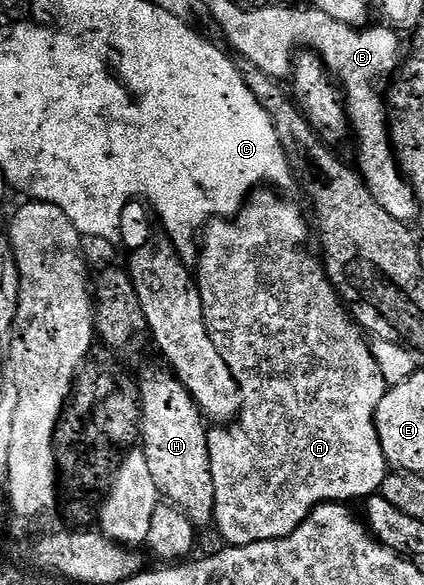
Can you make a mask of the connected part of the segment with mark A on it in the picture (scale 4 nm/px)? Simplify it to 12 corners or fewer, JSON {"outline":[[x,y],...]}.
{"outline":[[281,191],[201,233],[242,395],[213,527],[284,538],[388,475],[388,382]]}

